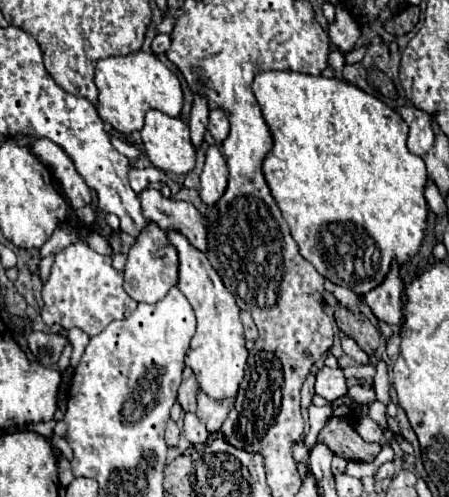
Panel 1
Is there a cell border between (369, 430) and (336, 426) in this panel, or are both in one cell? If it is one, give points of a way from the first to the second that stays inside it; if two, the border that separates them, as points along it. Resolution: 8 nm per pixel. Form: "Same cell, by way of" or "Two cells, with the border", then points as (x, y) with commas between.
Two cells, with the border (359, 415), (357, 424), (355, 425), (357, 431), (359, 432), (359, 435), (366, 442), (380, 443)

